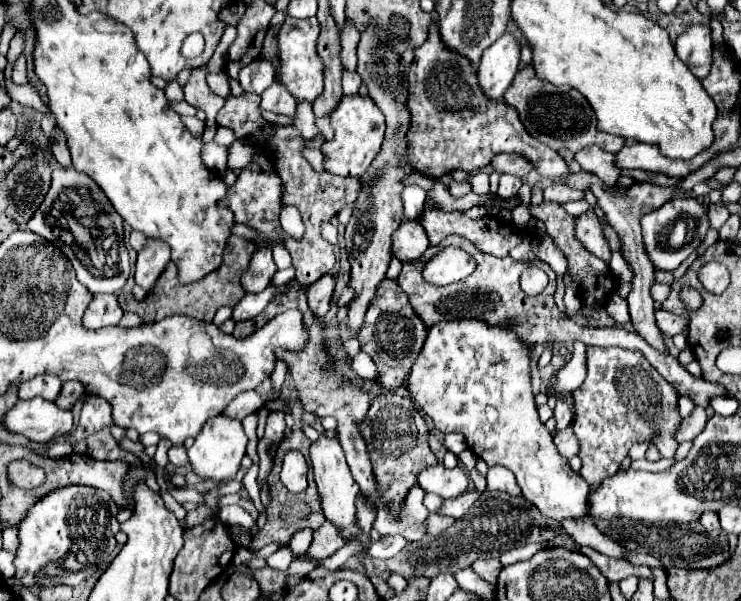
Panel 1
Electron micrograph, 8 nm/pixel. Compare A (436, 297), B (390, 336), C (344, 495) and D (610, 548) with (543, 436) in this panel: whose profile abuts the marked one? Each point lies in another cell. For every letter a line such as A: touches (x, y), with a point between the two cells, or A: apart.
A: touches (486, 322)
B: touches (417, 356)
C: apart
D: touches (572, 517)

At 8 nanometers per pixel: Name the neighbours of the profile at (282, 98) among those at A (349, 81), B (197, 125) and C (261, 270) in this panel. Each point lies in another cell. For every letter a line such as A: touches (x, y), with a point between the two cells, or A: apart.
A: apart
B: apart
C: apart

